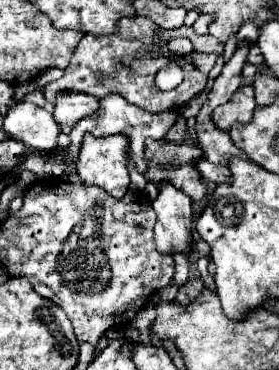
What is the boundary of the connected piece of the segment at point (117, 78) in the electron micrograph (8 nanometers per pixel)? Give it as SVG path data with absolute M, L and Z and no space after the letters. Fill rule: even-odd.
M133 16L133 18L125 18L119 24L119 30L113 36L103 36L103 38L93 38L93 36L83 36L79 46L75 48L75 54L71 58L69 68L65 68L65 74L47 84L43 88L43 96L49 104L55 104L55 96L59 92L83 92L83 94L91 94L97 98L111 94L121 94L127 102L147 110L147 112L161 112L161 110L169 110L169 108L181 108L185 106L193 96L197 96L199 92L205 90L207 86L207 76L201 74L191 62L183 64L183 72L185 72L185 80L181 82L181 86L177 86L171 92L161 92L155 84L155 74L169 64L169 60L179 60L175 54L171 54L167 50L167 42L157 42L157 34L159 34L159 26L155 22L151 22L149 18L141 18L141 16ZM139 52L157 52L157 58L135 58Z

